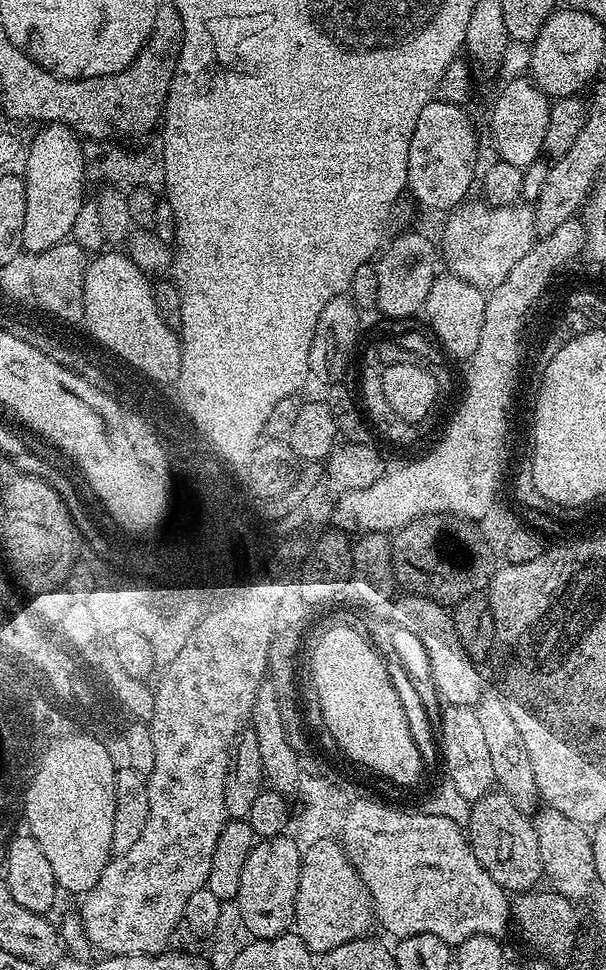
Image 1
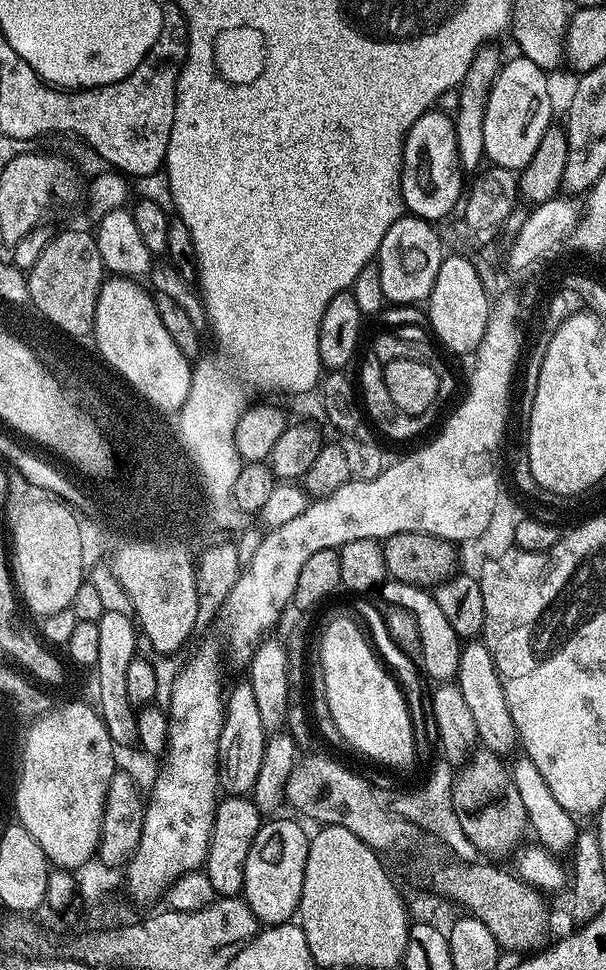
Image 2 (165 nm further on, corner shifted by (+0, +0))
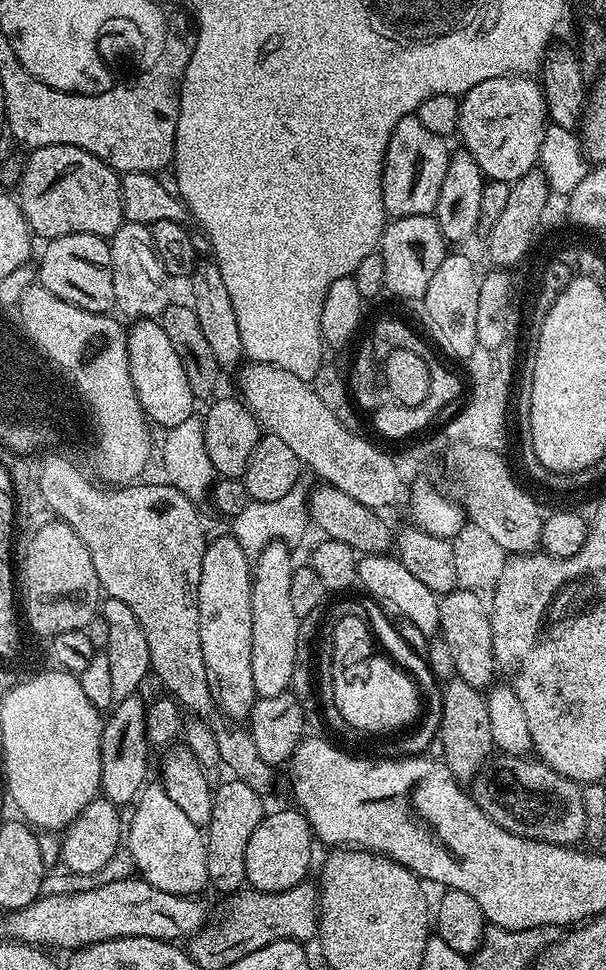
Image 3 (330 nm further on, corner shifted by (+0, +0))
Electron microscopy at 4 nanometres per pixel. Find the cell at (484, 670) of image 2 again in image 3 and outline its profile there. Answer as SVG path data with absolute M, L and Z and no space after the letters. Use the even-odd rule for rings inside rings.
M457 586L453 592L440 596L439 635L446 642L446 646L450 646L450 654L454 654L454 666L459 679L481 690L493 687L497 679L495 676L498 676L498 665L494 654L492 618L484 615L476 593L468 587Z

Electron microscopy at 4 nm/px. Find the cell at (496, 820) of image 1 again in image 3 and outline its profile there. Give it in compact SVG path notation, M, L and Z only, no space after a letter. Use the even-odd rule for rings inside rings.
M459 678L447 681L443 685L442 695L444 698L444 704L440 707L442 718L438 722L438 734L445 747L445 756L442 760L457 780L468 782L480 775L494 752L488 701L481 689L470 686Z

